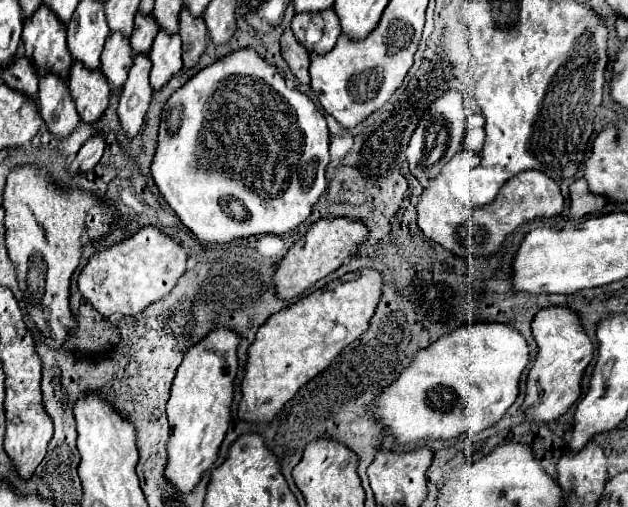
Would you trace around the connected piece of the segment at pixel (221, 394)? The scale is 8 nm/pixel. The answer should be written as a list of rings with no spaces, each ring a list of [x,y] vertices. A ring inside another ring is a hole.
[[[216,327],[206,339],[198,341],[196,345],[188,347],[184,353],[184,359],[176,371],[176,377],[172,381],[172,391],[170,399],[166,405],[168,411],[168,421],[170,421],[170,451],[168,451],[168,463],[166,463],[166,477],[174,487],[180,491],[192,491],[196,483],[200,481],[202,473],[212,467],[212,463],[218,457],[218,447],[224,441],[226,429],[232,419],[232,399],[234,399],[234,377],[238,373],[238,345],[240,345],[240,335],[236,331],[230,331],[230,327]]]

